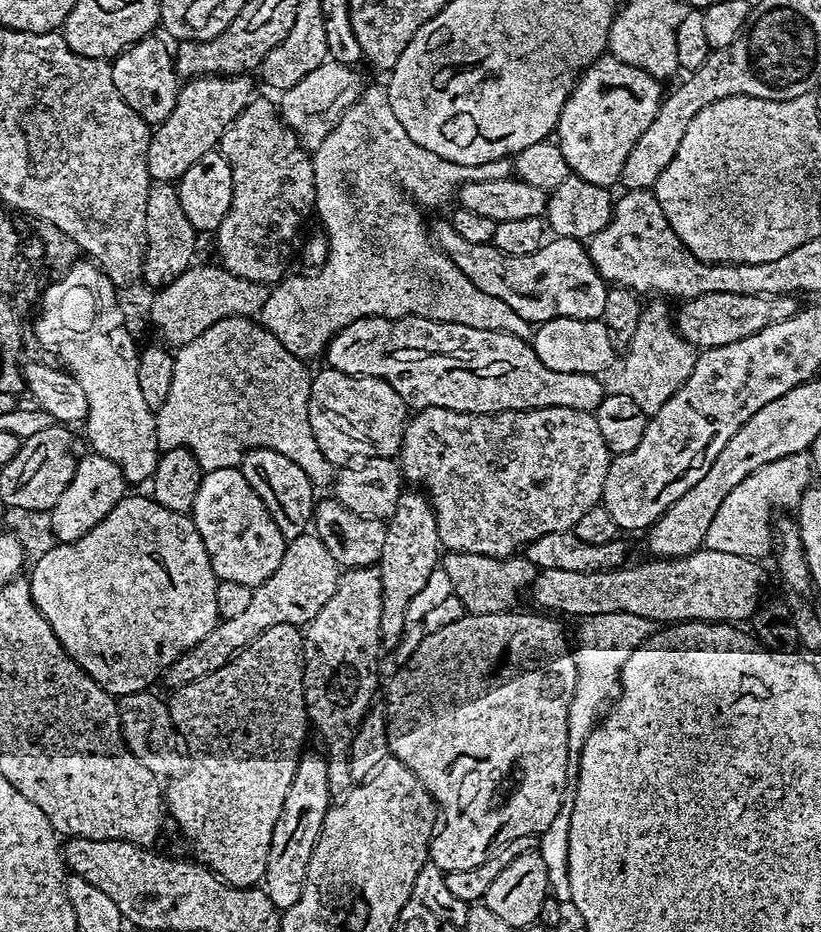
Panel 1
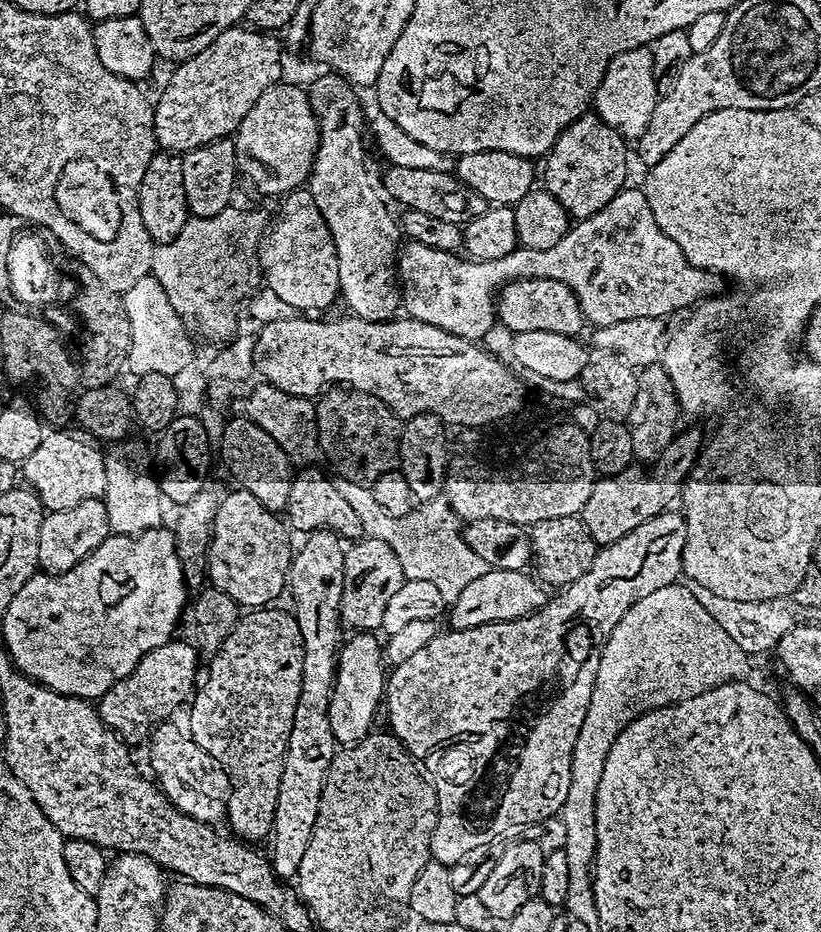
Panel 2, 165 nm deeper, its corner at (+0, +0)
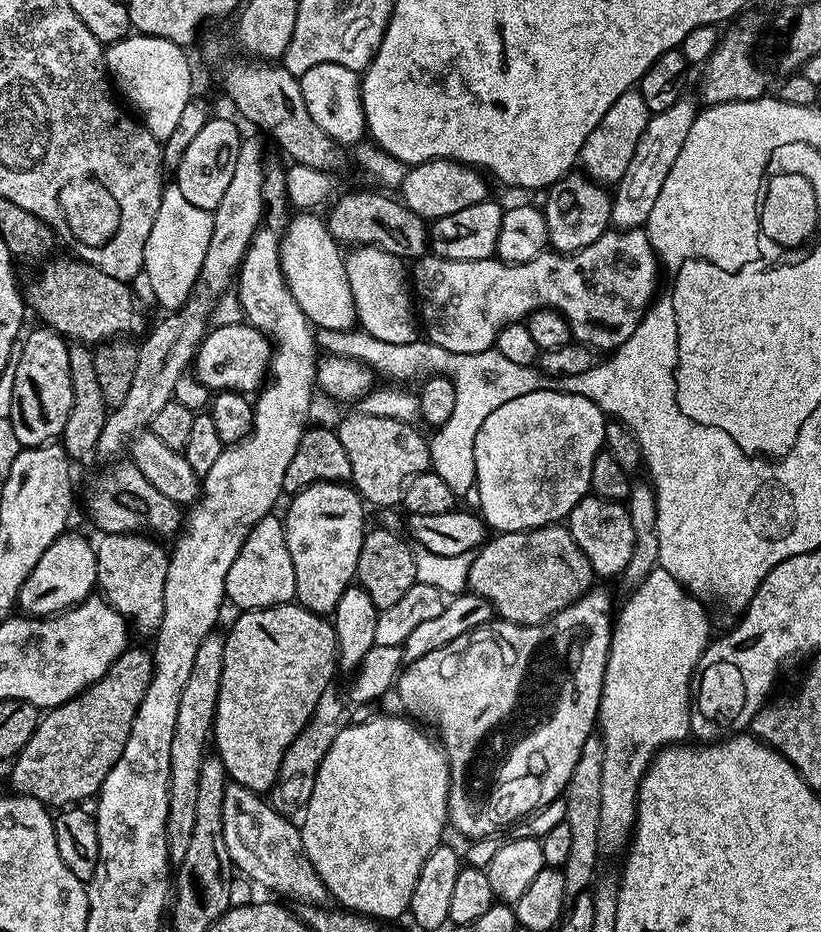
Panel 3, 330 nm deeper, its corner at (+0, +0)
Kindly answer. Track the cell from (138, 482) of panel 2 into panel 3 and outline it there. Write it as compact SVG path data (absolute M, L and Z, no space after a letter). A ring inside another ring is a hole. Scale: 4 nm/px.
M123 532L122 534L104 534L95 541L96 549L96 588L99 595L118 614L122 614L129 621L133 629L136 628L148 638L155 637L160 619L162 618L162 602L166 590L166 570L168 569L169 553L164 552L163 543L157 542L151 535Z

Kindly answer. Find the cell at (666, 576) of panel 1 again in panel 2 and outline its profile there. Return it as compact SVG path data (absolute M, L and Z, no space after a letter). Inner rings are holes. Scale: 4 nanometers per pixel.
M489 568L482 578L474 578L474 582L470 582L470 586L466 586L466 590L451 601L446 620L452 623L449 625L455 630L470 630L474 626L517 620L529 616L531 612L539 612L548 605L550 592L543 580L528 575L527 571Z

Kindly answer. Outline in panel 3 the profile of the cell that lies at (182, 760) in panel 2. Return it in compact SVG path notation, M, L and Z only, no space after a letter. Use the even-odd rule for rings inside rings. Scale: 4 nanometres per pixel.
M235 782L229 783L222 802L222 830L226 834L226 850L232 859L232 867L239 875L241 872L246 879L253 880L272 892L281 892L292 900L304 900L300 902L308 906L324 906L329 903L328 887L304 853L299 827L282 818L282 814L278 814L278 810L274 810L261 793L251 792L249 788Z

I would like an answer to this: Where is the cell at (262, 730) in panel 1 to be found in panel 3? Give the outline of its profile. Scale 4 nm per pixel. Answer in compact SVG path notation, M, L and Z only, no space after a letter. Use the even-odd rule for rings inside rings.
M291 603L291 604L280 604L276 608L254 608L251 610L244 610L239 613L240 617L237 618L236 621L232 624L232 629L229 632L226 632L224 636L224 657L222 658L222 686L218 690L218 706L216 707L216 718L212 722L212 736L214 737L214 748L218 753L220 761L224 763L224 768L228 772L229 777L235 783L241 784L244 788L249 788L251 792L258 792L261 794L267 793L273 782L276 780L276 775L280 773L280 767L282 766L282 758L286 754L286 750L290 746L290 742L294 742L294 738L298 738L298 734L304 729L306 726L306 722L310 718L310 714L314 714L314 706L318 706L318 698L322 698L322 690L326 690L327 688L333 687L334 681L332 679L335 678L336 672L338 673L338 653L336 651L336 626L335 623L331 619L325 618L319 612L311 612L310 610L306 610L301 604Z

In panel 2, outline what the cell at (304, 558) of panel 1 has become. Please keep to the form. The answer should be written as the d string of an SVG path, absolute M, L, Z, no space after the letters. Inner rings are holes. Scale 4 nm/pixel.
M183 638L167 640L162 646L150 650L140 659L138 666L126 674L126 678L114 682L114 686L110 686L110 690L98 698L102 722L117 732L125 744L143 745L153 726L175 717L172 715L191 701L198 687L196 671L200 668L200 660L201 653Z

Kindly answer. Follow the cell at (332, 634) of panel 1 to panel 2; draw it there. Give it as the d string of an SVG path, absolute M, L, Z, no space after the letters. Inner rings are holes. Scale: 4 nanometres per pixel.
M364 536L353 540L344 549L344 581L342 582L342 606L340 622L348 630L376 630L380 628L382 614L390 598L397 590L402 590L405 579L402 566L394 550L382 538Z

